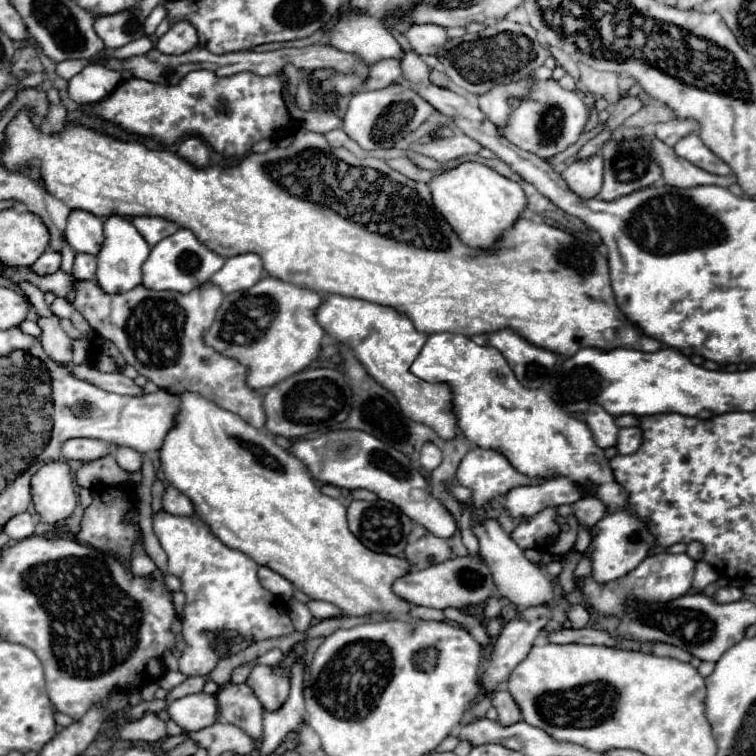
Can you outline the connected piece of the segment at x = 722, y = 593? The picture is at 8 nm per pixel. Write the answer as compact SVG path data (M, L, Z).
M727 586L727 588L719 588L717 594L715 594L715 600L721 600L721 602L735 602L735 600L741 600L745 596L743 588L737 588L737 586Z

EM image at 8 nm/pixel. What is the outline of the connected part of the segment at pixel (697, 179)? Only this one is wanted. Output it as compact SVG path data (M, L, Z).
M651 138L651 158L659 164L663 180L667 186L675 186L675 188L693 188L693 186L701 186L701 184L717 184L717 186L729 186L735 182L735 176L715 176L709 174L693 164L689 164L687 160L681 160L673 148L669 148L667 144L663 144L659 138Z

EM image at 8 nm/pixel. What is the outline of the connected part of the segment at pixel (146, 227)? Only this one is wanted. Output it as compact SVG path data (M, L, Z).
M133 218L133 224L137 224L137 230L145 236L149 246L161 242L165 236L171 236L181 228L179 224L165 218Z

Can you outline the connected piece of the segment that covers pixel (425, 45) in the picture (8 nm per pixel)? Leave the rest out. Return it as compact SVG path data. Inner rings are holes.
M413 24L411 28L405 30L405 38L411 44L413 52L417 52L419 56L425 56L425 54L435 54L437 48L441 48L441 44L445 44L447 34L445 34L445 28L441 28L441 26Z

